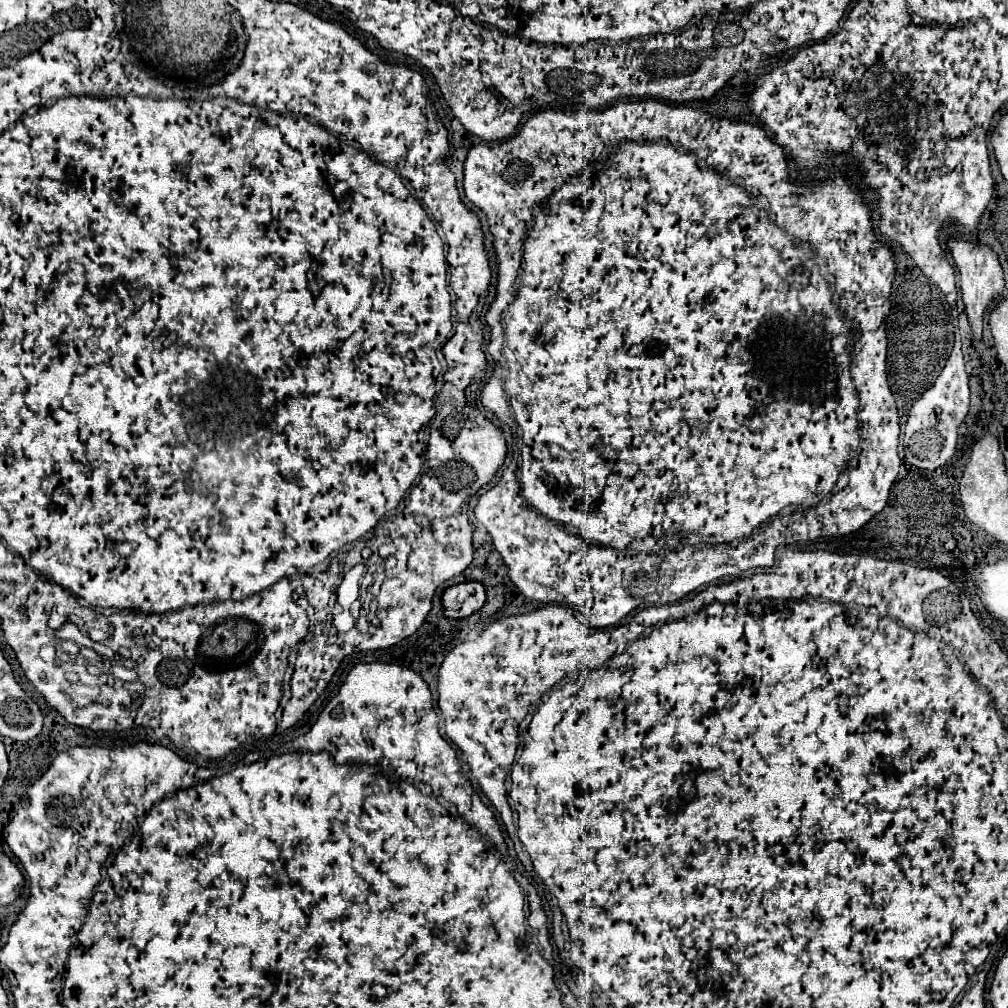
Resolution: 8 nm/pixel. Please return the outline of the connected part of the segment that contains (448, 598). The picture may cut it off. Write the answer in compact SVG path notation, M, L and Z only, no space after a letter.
M464 581L448 587L442 595L444 615L450 619L468 617L486 601L486 591L480 581Z

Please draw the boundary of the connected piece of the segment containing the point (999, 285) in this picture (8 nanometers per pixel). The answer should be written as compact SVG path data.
M948 241L948 247L952 251L954 263L958 265L960 271L960 289L962 289L962 299L966 305L966 315L972 327L972 335L976 341L982 339L982 327L984 327L984 313L988 305L994 301L994 295L1004 293L1004 271L1000 267L1000 261L992 249L984 245L972 245L968 241Z

